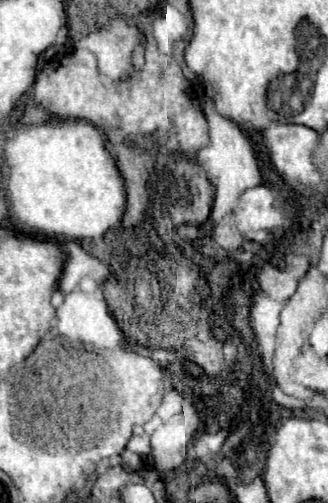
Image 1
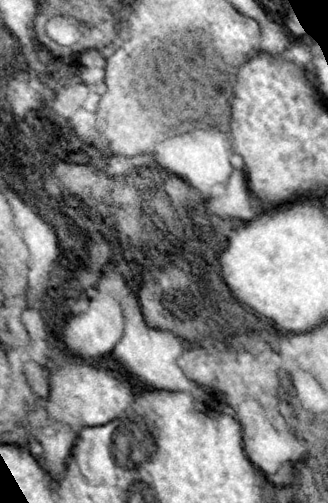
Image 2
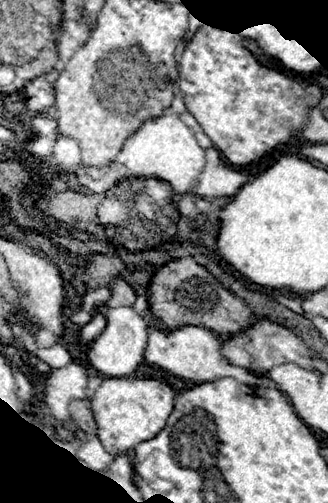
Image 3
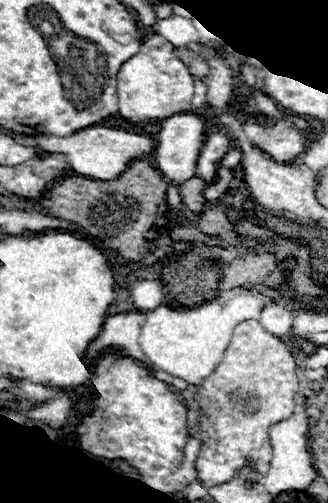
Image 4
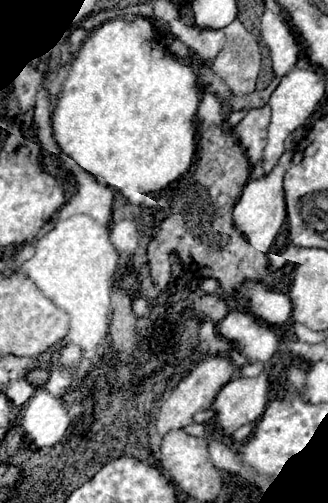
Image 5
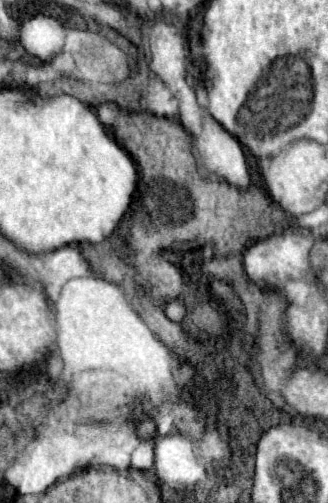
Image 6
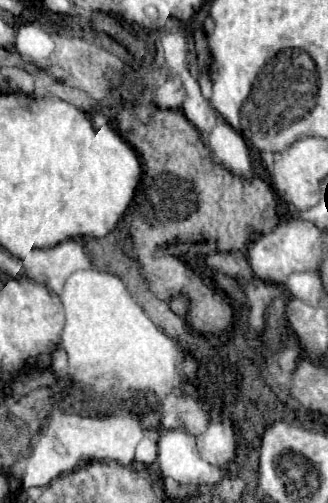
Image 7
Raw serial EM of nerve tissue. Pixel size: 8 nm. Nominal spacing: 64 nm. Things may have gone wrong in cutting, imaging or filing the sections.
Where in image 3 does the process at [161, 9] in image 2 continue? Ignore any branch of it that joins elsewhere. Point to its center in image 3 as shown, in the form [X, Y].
[123, 73]

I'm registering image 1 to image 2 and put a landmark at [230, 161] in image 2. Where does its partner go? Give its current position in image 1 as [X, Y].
[61, 304]

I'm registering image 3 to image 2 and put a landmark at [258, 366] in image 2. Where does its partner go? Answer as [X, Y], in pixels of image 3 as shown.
[287, 333]

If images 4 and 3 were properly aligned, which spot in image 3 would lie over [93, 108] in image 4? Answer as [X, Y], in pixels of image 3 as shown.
[194, 399]

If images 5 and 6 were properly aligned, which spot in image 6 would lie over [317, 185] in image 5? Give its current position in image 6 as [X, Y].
[241, 96]

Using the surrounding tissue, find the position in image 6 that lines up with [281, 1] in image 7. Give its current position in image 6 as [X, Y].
[277, 8]

